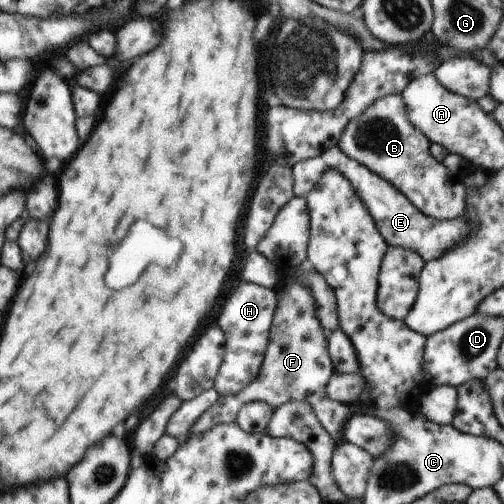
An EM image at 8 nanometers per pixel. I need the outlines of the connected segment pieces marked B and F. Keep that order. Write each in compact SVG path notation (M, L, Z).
M400 93L380 97L358 118L348 122L338 144L340 150L395 186L426 216L436 220L460 218L466 210L466 186L430 152L431 142L408 120Z
M284 271L276 288L277 307L270 327L270 340L258 376L246 388L232 396L221 396L190 428L190 434L200 434L216 424L235 422L244 404L262 401L273 409L288 401L304 401L316 412L316 418L334 440L334 448L344 442L344 426L352 418L355 409L347 404L330 400L326 396L326 384L336 372L329 352L327 336L316 318L316 303L308 286L293 279L295 271Z

